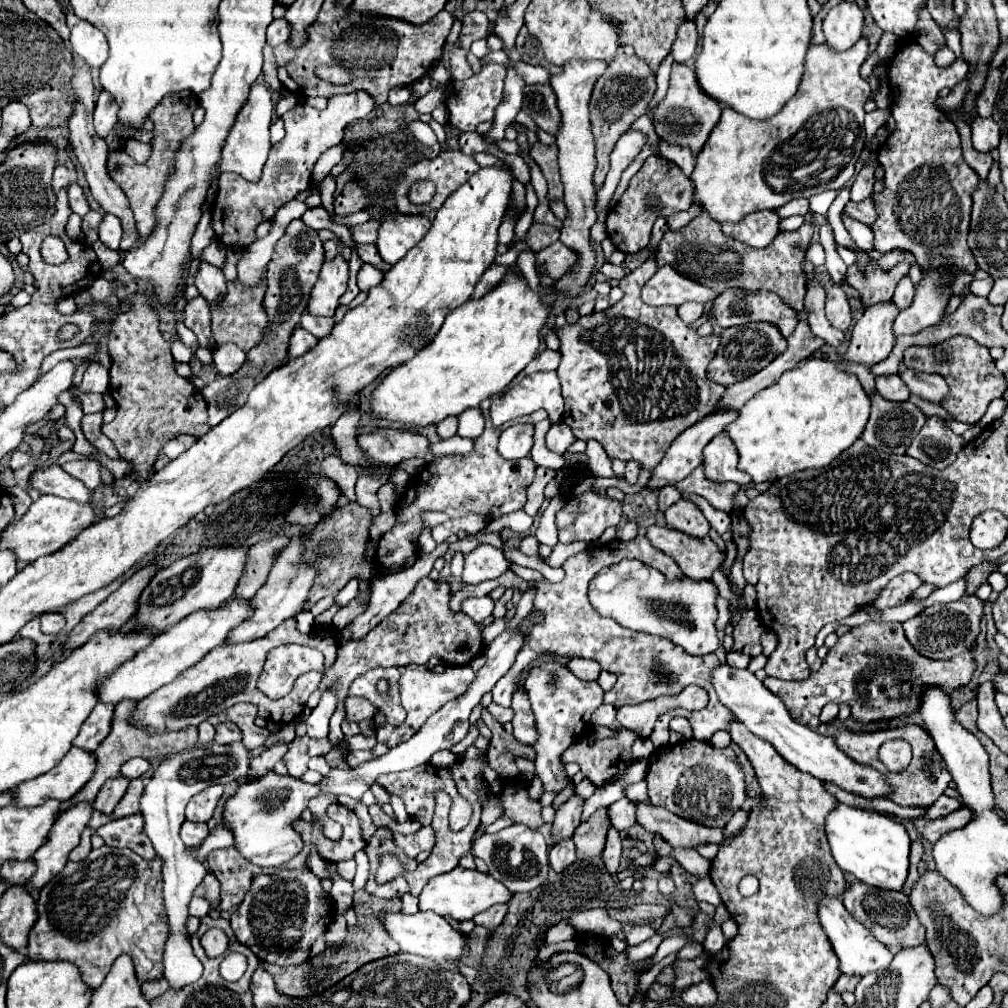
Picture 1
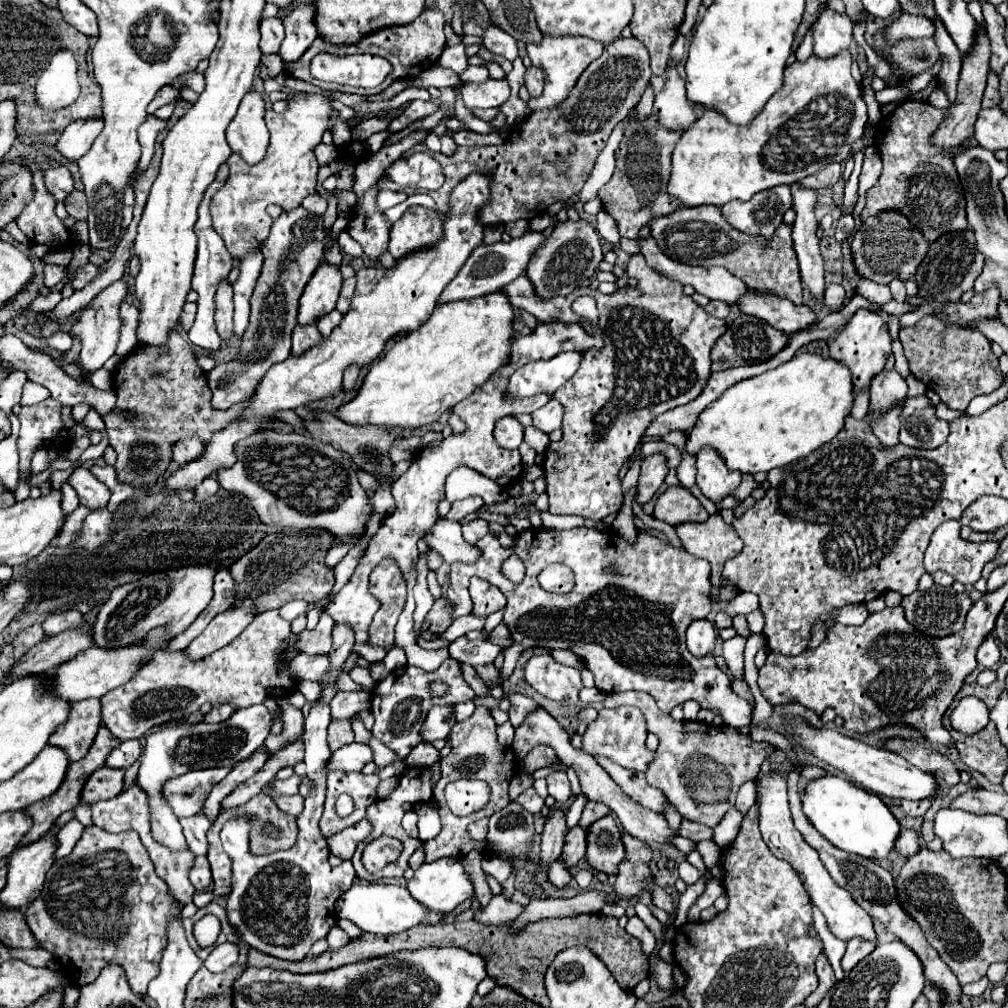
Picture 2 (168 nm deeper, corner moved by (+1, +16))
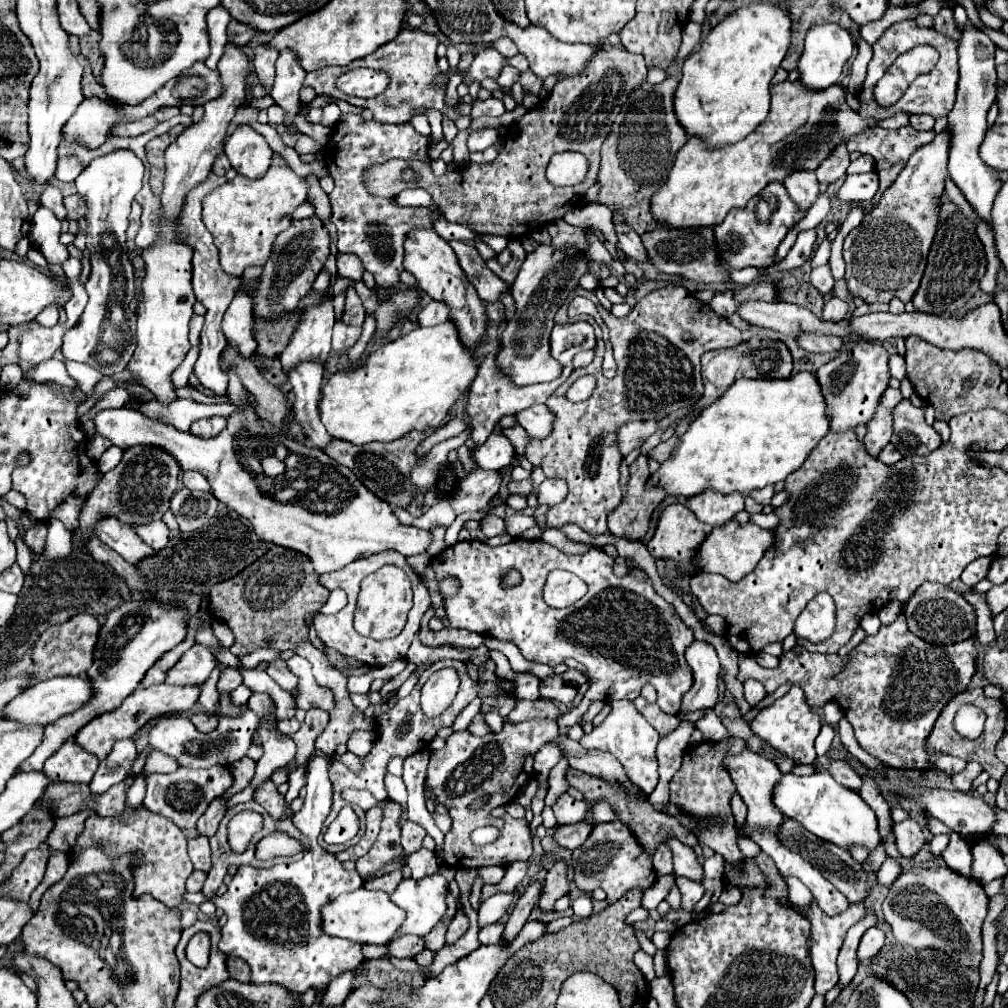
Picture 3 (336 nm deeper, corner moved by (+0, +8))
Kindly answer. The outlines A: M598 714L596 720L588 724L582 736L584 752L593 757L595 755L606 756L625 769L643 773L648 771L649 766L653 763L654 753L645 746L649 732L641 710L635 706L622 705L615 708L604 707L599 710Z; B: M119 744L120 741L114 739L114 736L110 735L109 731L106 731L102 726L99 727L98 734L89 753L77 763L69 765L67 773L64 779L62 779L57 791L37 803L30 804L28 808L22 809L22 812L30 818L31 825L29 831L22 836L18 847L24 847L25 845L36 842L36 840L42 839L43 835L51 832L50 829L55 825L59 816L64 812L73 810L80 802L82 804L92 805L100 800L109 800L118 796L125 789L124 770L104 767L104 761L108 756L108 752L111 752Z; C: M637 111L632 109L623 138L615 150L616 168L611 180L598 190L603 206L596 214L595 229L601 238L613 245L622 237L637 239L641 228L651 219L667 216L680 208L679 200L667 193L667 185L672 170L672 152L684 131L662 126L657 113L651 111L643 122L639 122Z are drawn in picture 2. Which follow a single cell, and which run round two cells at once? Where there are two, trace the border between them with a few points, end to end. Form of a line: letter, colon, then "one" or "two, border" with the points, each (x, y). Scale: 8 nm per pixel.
A: one
B: two, border (103, 767), (98, 767), (84, 781), (79, 792), (80, 801)
C: two, border (602, 206), (614, 219), (617, 231), (622, 236)

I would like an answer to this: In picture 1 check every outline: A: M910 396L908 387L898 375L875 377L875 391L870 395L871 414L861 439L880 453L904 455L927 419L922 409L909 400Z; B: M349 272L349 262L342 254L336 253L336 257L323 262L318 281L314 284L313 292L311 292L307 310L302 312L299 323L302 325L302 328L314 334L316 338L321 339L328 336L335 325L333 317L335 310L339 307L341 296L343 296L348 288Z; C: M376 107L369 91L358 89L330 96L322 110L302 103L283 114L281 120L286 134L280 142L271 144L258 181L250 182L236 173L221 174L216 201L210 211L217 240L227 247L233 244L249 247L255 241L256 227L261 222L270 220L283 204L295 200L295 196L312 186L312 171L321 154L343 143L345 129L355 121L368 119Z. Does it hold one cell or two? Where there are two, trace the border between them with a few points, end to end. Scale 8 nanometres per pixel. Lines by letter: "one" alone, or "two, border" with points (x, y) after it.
A: two, border (875, 391), (877, 390), (883, 396), (894, 401), (908, 399)
B: two, border (307, 308), (317, 315), (332, 317)
C: one

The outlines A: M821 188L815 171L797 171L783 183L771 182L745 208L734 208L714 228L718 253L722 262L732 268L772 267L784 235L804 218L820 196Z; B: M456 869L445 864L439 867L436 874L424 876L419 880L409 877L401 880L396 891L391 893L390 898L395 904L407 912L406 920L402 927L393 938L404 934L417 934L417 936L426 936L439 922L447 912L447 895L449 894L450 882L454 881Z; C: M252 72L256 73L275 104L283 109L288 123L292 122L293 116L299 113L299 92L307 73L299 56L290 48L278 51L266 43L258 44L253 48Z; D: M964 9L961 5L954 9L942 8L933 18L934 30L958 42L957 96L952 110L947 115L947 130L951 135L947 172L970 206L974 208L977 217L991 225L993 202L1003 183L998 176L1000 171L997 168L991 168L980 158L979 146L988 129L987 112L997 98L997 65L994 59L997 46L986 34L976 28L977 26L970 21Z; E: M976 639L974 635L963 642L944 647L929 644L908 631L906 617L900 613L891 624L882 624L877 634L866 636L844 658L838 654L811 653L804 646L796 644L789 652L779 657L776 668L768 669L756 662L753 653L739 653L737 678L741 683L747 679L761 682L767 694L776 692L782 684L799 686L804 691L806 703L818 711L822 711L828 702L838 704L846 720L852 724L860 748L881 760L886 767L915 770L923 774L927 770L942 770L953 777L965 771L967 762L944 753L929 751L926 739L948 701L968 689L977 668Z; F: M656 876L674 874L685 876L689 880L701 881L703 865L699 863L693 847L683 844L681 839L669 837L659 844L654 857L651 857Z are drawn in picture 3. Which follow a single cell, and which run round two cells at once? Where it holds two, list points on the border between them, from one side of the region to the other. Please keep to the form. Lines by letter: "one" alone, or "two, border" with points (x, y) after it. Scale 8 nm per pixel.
A: two, border (783, 183), (789, 197), (804, 213)
B: one
C: two, border (279, 51), (274, 63), (273, 83), (268, 92)
D: two, border (953, 9), (953, 22), (958, 32), (958, 40)
E: one
F: two, border (664, 843), (671, 851), (673, 871)

